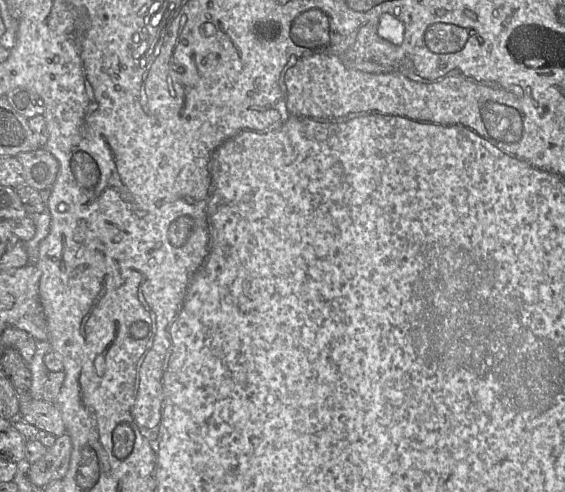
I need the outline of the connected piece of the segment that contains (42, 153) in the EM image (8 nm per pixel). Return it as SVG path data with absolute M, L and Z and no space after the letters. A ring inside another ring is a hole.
M45 148L16 156L25 172L25 184L37 191L50 191L56 181L59 163Z

